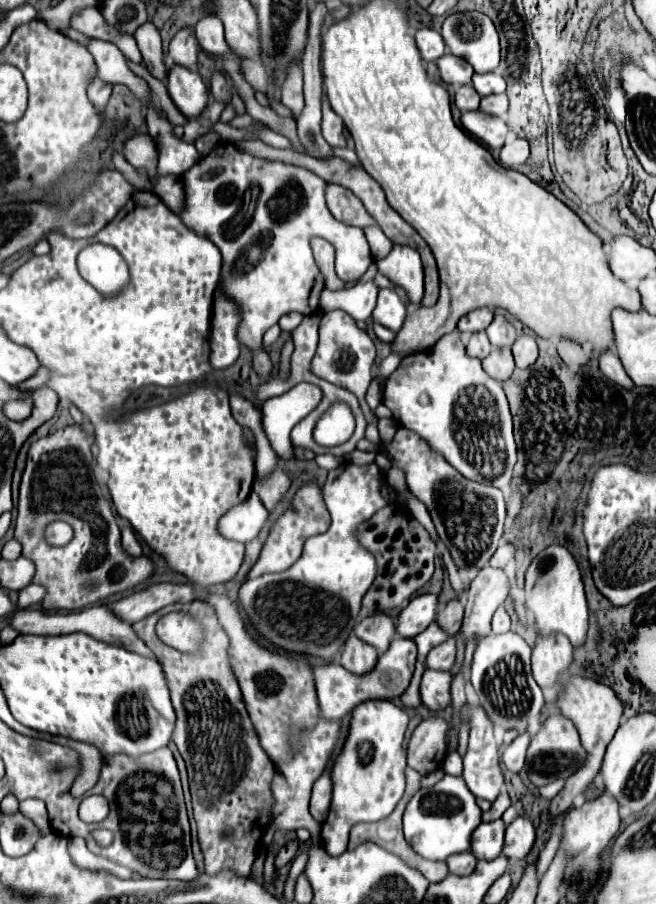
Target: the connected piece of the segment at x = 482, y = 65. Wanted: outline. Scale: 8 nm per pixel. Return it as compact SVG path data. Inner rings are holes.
M466 11L466 13L452 13L446 17L442 25L442 37L448 47L448 51L456 57L466 59L476 73L488 73L494 71L500 63L500 45L498 45L498 31L492 23L492 19L478 11Z

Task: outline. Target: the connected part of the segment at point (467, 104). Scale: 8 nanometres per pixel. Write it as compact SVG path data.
M464 85L456 91L456 97L454 97L454 103L456 107L464 113L464 111L476 111L478 105L480 105L480 95L476 93L476 89L472 85Z

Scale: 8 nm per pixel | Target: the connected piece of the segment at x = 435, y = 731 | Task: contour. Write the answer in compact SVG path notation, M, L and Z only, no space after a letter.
M430 715L412 733L408 743L408 767L416 769L422 777L442 767L448 745L446 745L448 723L444 717Z

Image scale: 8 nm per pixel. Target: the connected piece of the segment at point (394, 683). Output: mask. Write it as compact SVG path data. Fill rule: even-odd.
M396 637L390 643L388 651L382 657L378 657L378 663L370 675L362 675L362 677L352 675L350 671L344 671L344 667L340 667L338 663L314 665L314 681L316 681L322 715L328 719L342 719L362 701L400 697L412 679L414 665L416 665L416 643L414 639L402 639L402 637Z

